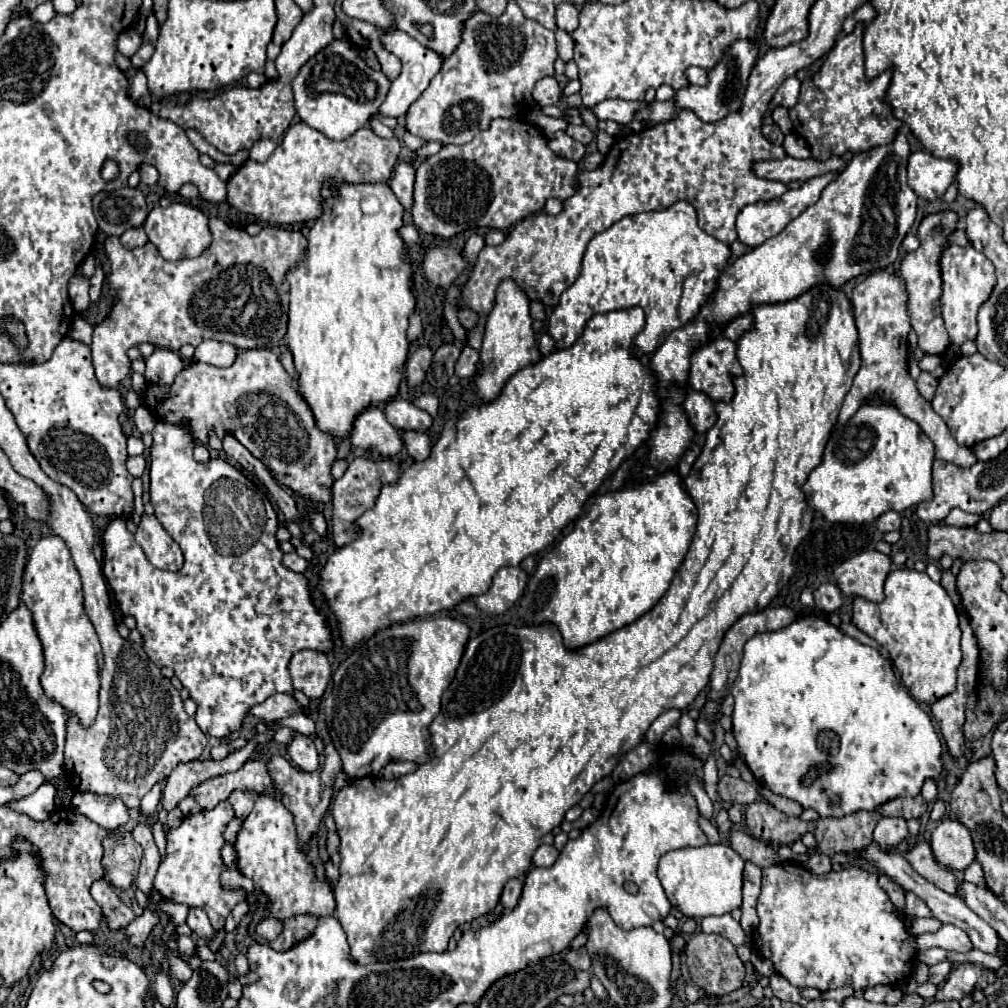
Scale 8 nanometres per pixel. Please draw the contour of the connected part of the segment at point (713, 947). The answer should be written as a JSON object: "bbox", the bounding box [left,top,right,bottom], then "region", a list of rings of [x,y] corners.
{"bbox":[685,932,745,996],"region":[[[695,932],[685,946],[685,964],[693,984],[709,996],[727,996],[739,990],[745,980],[745,964],[739,960],[735,946],[717,934]]]}

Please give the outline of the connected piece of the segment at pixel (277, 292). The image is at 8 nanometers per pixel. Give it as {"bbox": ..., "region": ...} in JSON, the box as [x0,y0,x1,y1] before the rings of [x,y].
{"bbox":[91,218,307,386],"region":[[[211,218],[209,220],[209,230],[211,230],[211,244],[209,248],[199,256],[199,258],[183,258],[183,260],[177,260],[177,262],[169,262],[165,258],[159,256],[157,248],[147,242],[145,246],[141,248],[123,248],[119,238],[117,236],[107,236],[105,238],[105,252],[107,252],[107,258],[111,262],[111,274],[109,274],[109,286],[117,290],[119,294],[119,302],[115,304],[115,308],[111,310],[111,314],[93,330],[93,344],[91,344],[91,352],[93,352],[93,366],[95,366],[95,376],[99,380],[101,386],[119,386],[119,382],[131,372],[131,360],[127,358],[127,350],[139,342],[149,342],[157,348],[171,348],[171,350],[179,350],[183,344],[193,344],[193,346],[199,346],[201,340],[205,340],[207,336],[211,338],[217,338],[217,340],[223,340],[223,342],[231,342],[233,346],[241,348],[241,350],[249,350],[249,348],[275,348],[283,336],[287,334],[287,310],[289,310],[289,282],[287,282],[287,272],[295,270],[297,264],[301,262],[303,258],[303,252],[307,248],[307,238],[301,234],[301,232],[289,232],[289,230],[283,230],[283,228],[273,228],[273,226],[265,226],[257,236],[249,236],[245,230],[239,230],[239,228],[233,228],[229,224],[225,224],[223,220],[219,218]]]}

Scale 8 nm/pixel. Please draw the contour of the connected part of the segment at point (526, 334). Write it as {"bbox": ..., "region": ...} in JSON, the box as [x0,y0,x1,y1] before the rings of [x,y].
{"bbox":[475,280,541,402],"region":[[[503,280],[497,288],[497,302],[487,318],[483,346],[479,350],[483,366],[475,376],[475,386],[477,386],[477,396],[483,402],[497,400],[503,386],[511,380],[513,374],[539,362],[541,354],[537,350],[537,342],[535,342],[535,334],[531,330],[531,324],[533,324],[533,320],[529,316],[527,296],[517,288],[517,284],[513,284],[513,280]]]}

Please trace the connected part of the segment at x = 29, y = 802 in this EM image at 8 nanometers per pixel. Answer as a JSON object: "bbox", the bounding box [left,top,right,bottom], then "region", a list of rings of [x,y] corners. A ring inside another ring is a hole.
{"bbox":[6,782,55,822],"region":[[[45,782],[41,788],[37,788],[25,800],[14,800],[6,805],[21,814],[27,814],[35,822],[45,822],[55,811],[54,800],[55,786],[51,782]]]}

